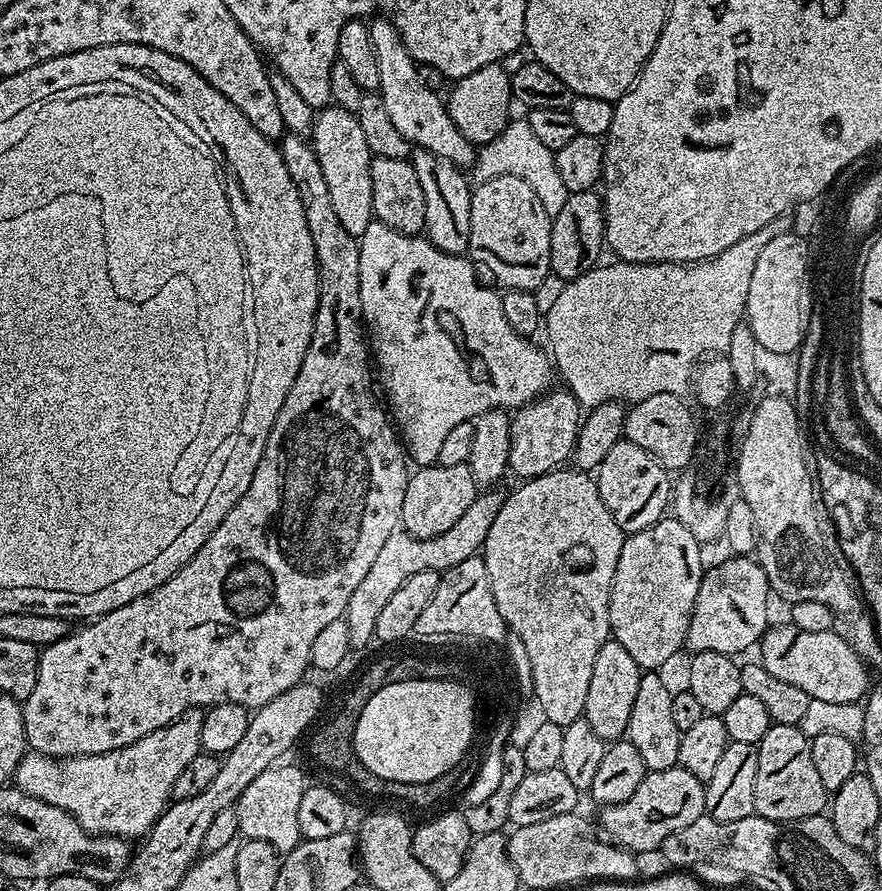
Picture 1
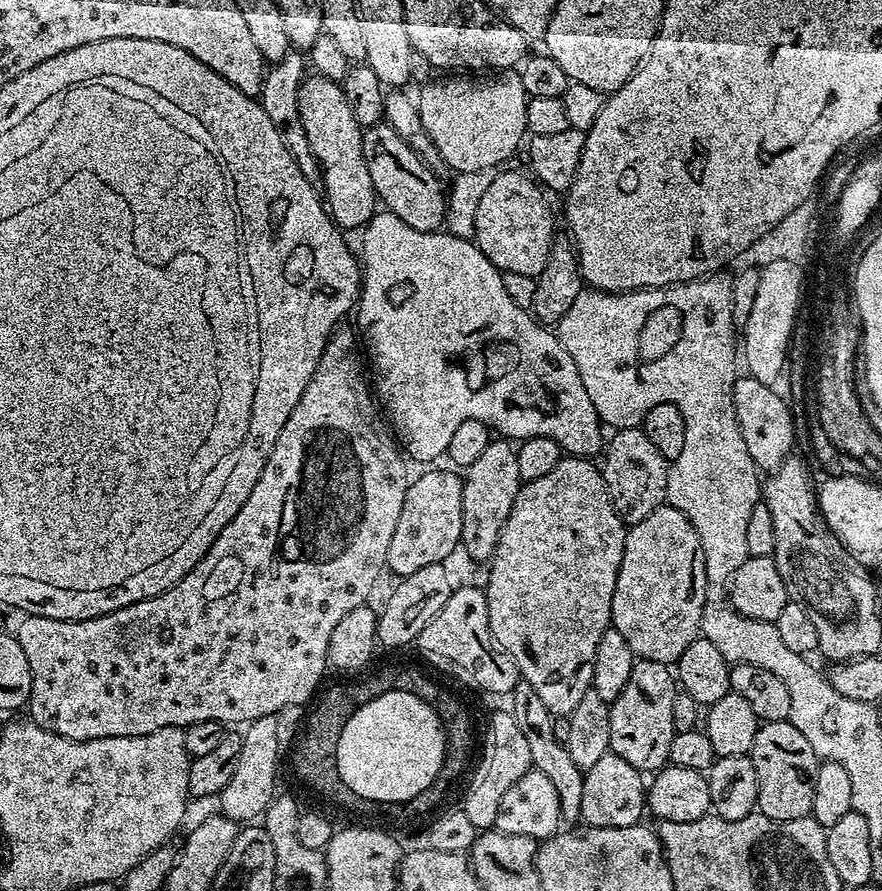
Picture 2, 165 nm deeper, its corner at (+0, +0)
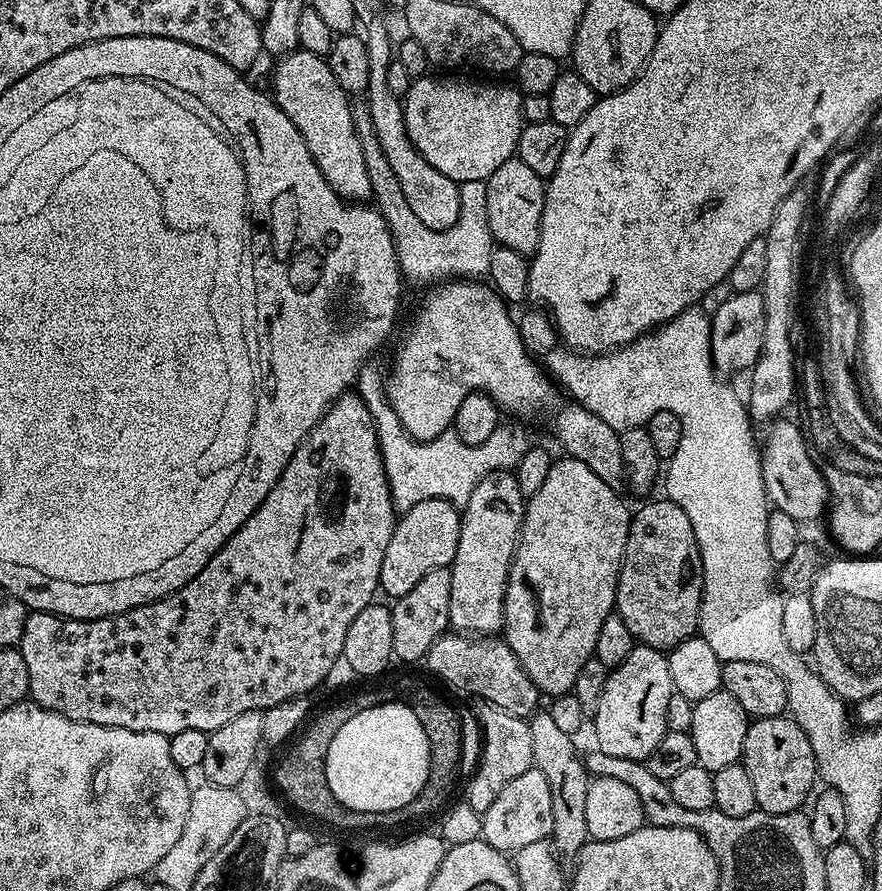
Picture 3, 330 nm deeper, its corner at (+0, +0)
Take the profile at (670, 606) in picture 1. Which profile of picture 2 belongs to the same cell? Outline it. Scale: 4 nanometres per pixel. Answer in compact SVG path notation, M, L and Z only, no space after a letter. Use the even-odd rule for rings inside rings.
M661 506L654 514L646 514L642 522L631 525L624 534L622 566L618 570L618 582L614 586L611 627L626 638L633 657L653 660L659 664L675 665L680 655L700 636L702 610L708 597L706 566L702 546L694 526L677 508Z

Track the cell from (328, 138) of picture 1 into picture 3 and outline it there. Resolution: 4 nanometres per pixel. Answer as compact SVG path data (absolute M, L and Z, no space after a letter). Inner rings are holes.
M303 50L289 52L275 61L276 69L272 72L272 88L270 95L276 105L298 126L322 178L333 188L338 195L349 202L364 202L372 195L370 174L366 174L366 161L362 159L362 142L358 142L358 134L354 134L354 118L352 117L353 101L349 93L338 86L338 78L334 78L325 57L310 54Z

